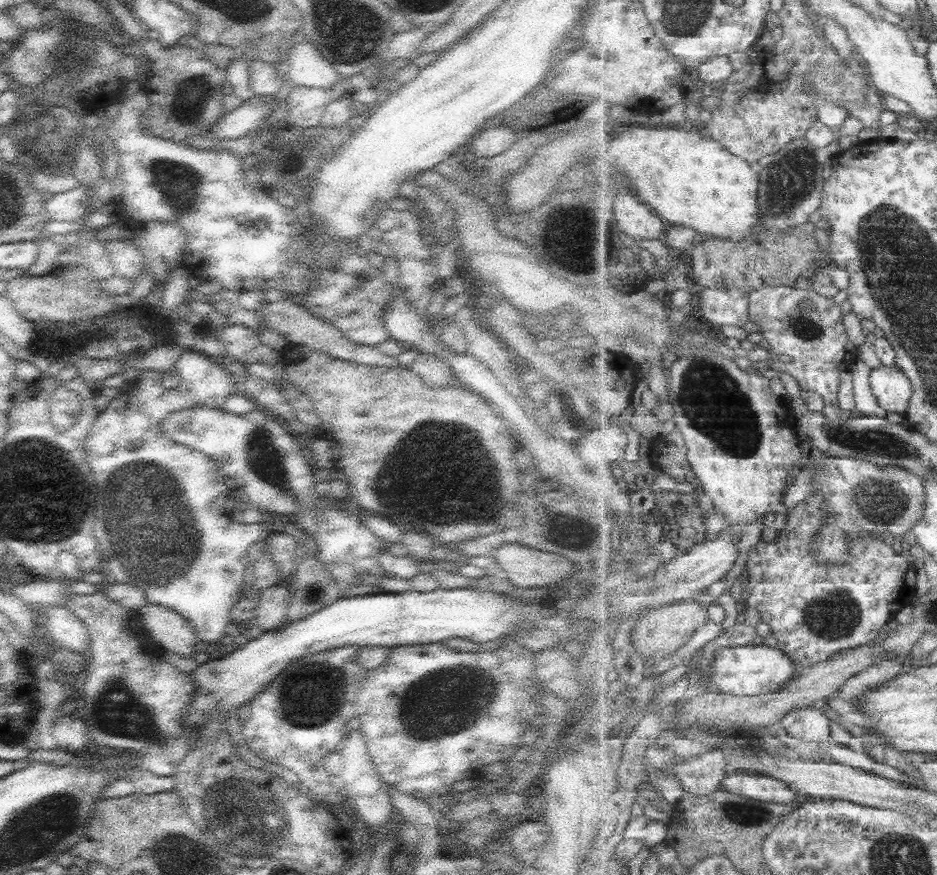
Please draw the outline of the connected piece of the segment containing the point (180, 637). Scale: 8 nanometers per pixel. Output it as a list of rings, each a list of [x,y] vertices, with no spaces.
[[[146,603],[137,611],[142,616],[141,625],[156,644],[184,658],[194,657],[194,646],[199,638],[188,619],[173,608],[160,604]]]

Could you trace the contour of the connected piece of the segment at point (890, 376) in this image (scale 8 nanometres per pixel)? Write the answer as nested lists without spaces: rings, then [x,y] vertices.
[[[882,364],[873,370],[871,383],[883,412],[906,415],[911,409],[915,387],[911,377],[900,367]]]

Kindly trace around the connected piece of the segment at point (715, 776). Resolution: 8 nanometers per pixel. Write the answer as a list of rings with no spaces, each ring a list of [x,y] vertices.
[[[720,750],[710,751],[675,767],[676,777],[684,785],[686,793],[706,796],[716,793],[732,772],[728,754]]]

